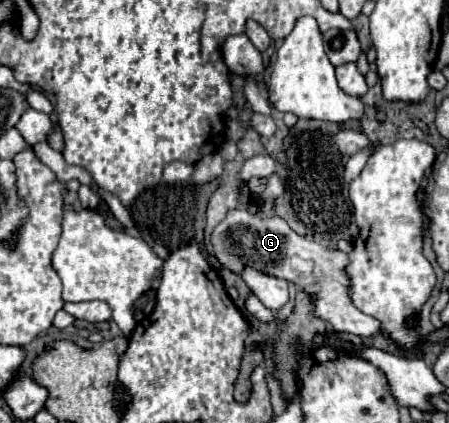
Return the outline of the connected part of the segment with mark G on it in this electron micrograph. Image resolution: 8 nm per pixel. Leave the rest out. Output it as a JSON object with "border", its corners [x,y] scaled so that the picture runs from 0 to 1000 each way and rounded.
{"border":[[[514,494],[506,513],[474,541],[470,579],[492,631],[523,650],[537,650],[537,641],[555,626],[581,645],[635,660],[670,678],[697,716],[702,749],[728,759],[742,783],[768,783],[800,797],[826,797],[844,787],[840,759],[791,730],[791,721],[777,712],[777,697],[768,693],[777,664],[768,664],[768,645],[759,645],[759,636],[777,622],[773,598],[702,570],[684,570],[679,560],[661,556],[635,518],[617,508],[577,513],[550,494]]]}

